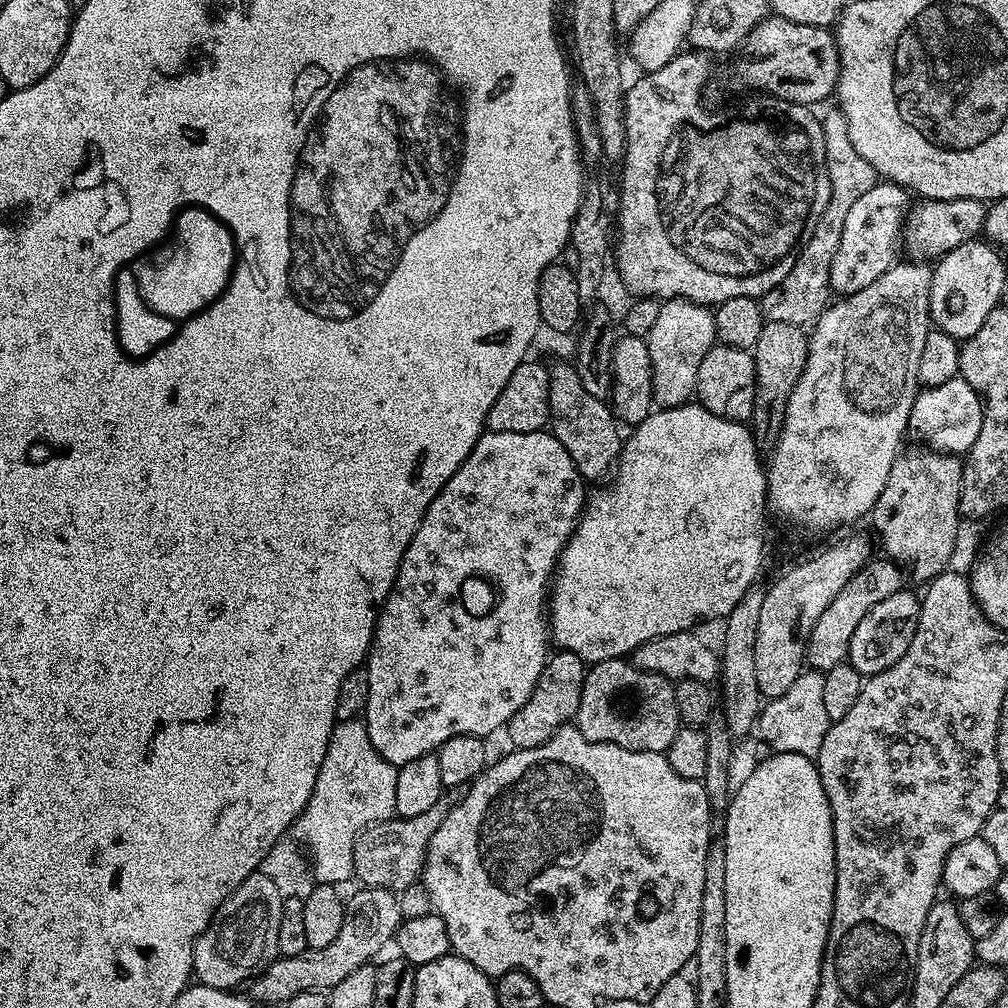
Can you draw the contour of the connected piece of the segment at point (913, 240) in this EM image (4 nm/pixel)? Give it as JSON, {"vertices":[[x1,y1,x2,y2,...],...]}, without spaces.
{"vertices":[[954,198,953,200,925,200,913,203,906,213,902,224,902,248,912,258,939,258,954,246,979,237,984,230,984,219,988,204,974,198]]}

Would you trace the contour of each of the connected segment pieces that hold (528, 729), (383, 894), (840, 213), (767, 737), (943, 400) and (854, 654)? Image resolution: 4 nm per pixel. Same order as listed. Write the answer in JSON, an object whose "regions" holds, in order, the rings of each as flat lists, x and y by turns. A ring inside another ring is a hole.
{"regions":[[[556,650,548,657,548,665,542,670,526,706,518,710,507,722,506,733,513,749,542,746,557,730,571,725,582,702,582,686,586,661,578,654]],[[385,888,359,889,346,900,344,925,338,930,338,938,325,948,313,948,297,956,280,956,272,961,259,976,251,981,250,996,260,1004,287,1005,294,994,303,992,319,992,331,990,338,982,346,979,347,975,358,970,358,966,375,961,375,956,384,948,384,943,395,937,396,929,402,923,402,917,396,901,397,893]],[[839,110,823,113,820,125,826,146,826,170,830,174,828,205,818,218,818,226,814,226,810,242,802,245,794,262,794,270,790,270,790,274,782,278,778,287,759,297,765,321,808,326,823,314,830,303,830,266,834,262,834,254,838,254,838,244,842,242,842,226,846,223,846,214,849,213,850,206,854,206,854,202,858,202,858,198,866,194,866,190,878,183,874,166,870,166,870,162,866,162,866,158,862,158,862,154,858,154,858,150,854,150,850,142,844,113]],[[805,670,790,690,778,698,768,700,760,709,758,733,769,744,772,752,785,752,786,754,802,754,815,758,818,750,822,750,822,738,826,738,830,721,827,718,824,693,825,673,815,670]],[[944,384,942,387,924,388,917,391,916,401,910,410,910,418,908,419,909,429,920,436,925,436,929,440,931,447,941,454,967,454,974,446,974,442,978,438,978,434,982,430,982,426,986,423,986,409,981,393,975,388,967,386,959,386,956,388,952,384]],[[901,590,890,594,890,598,878,602,878,606,874,606,874,610,870,610,870,614,866,614,862,622,858,622,854,638,850,638,847,663,852,664,862,677,873,676,894,666,894,662,898,662,898,658,906,654,910,642,914,642,914,630,918,630,921,597,908,591]]]}

